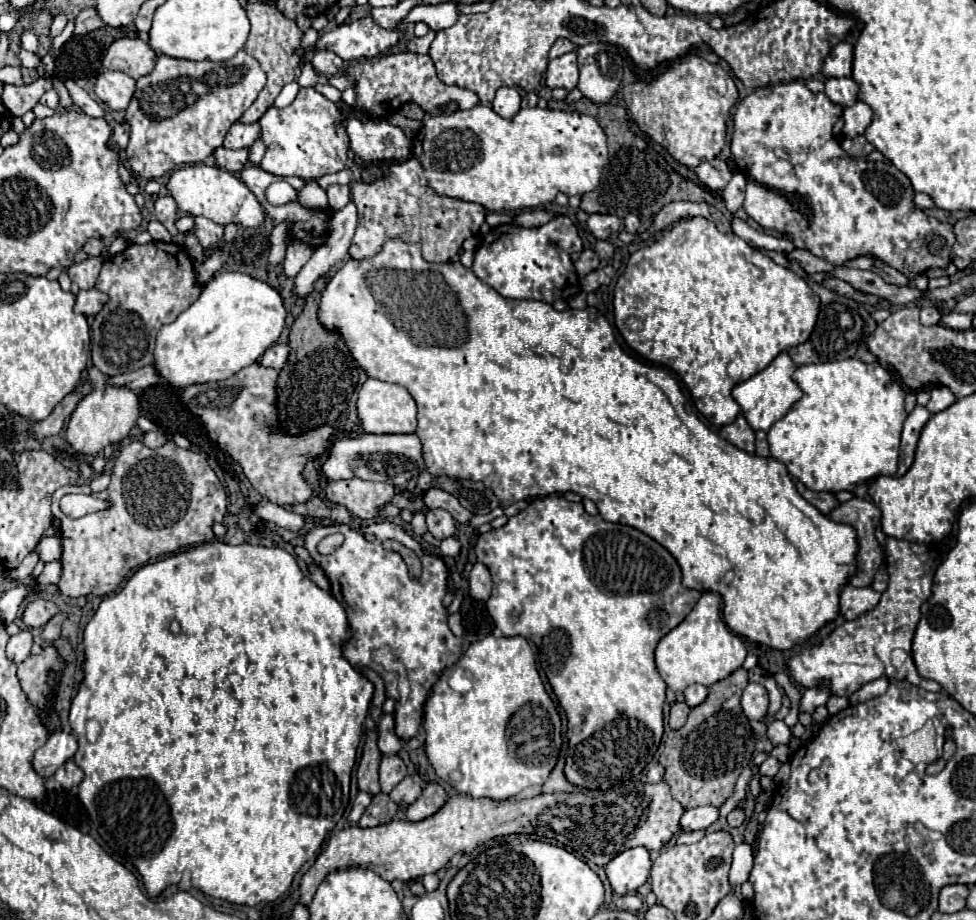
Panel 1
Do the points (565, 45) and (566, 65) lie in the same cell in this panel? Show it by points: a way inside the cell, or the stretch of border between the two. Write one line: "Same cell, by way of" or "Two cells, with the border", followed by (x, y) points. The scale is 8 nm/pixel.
Two cells, with the border (549, 61), (554, 60), (554, 58), (559, 58), (560, 56), (567, 54), (568, 52), (576, 51)

